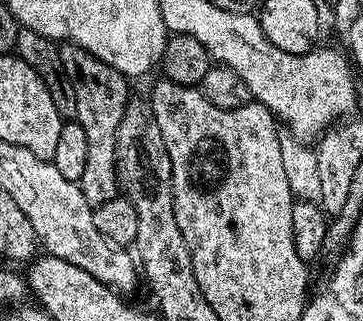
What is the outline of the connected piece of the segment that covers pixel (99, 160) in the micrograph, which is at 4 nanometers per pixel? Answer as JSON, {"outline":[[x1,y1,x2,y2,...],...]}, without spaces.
{"outline":[[72,41,66,44,61,47,61,59,65,62,66,71,75,76,73,88,77,98,76,122,80,123,83,133,87,133,87,169,83,169,79,186,89,206,96,209,101,204,118,198,119,195,117,130,130,106,130,80,112,64,105,63,85,48,77,46]]}

